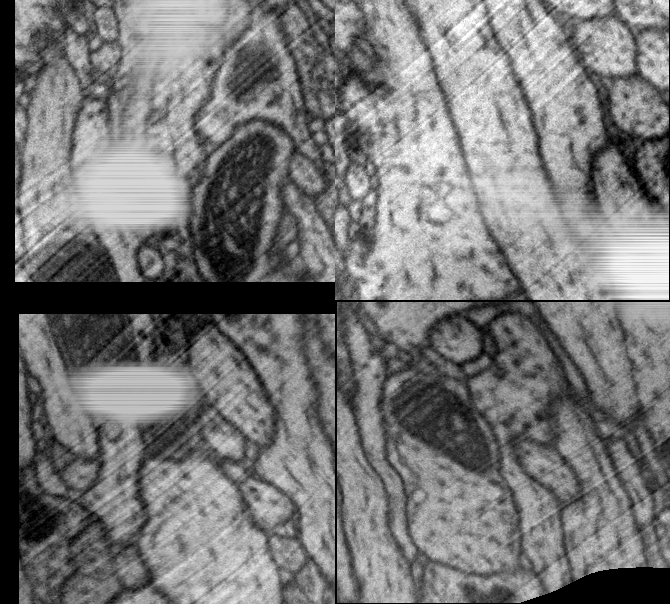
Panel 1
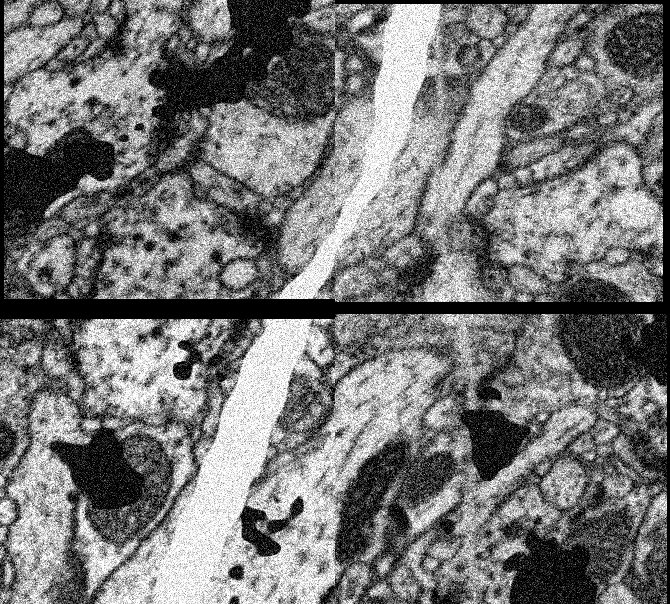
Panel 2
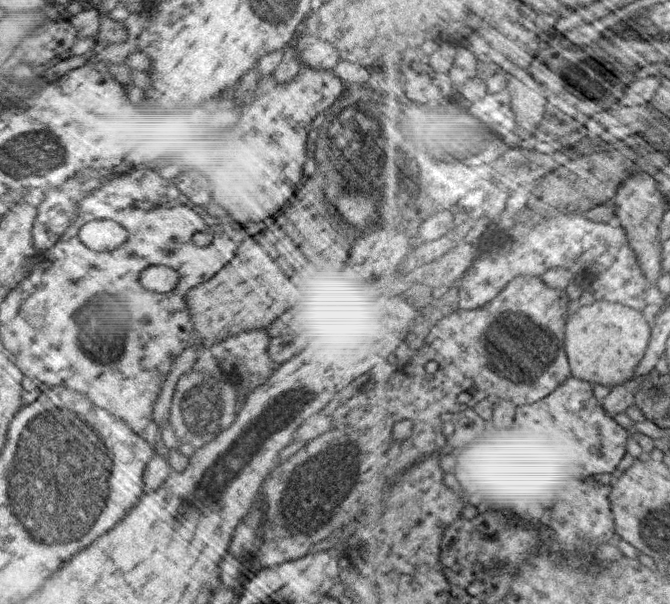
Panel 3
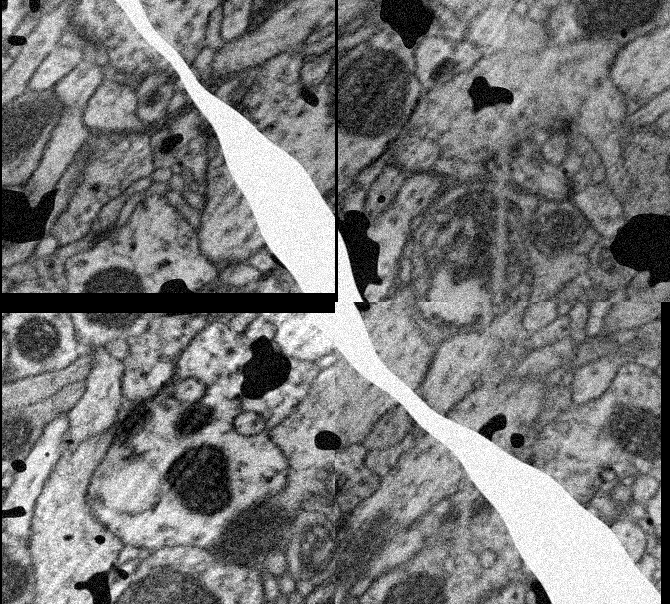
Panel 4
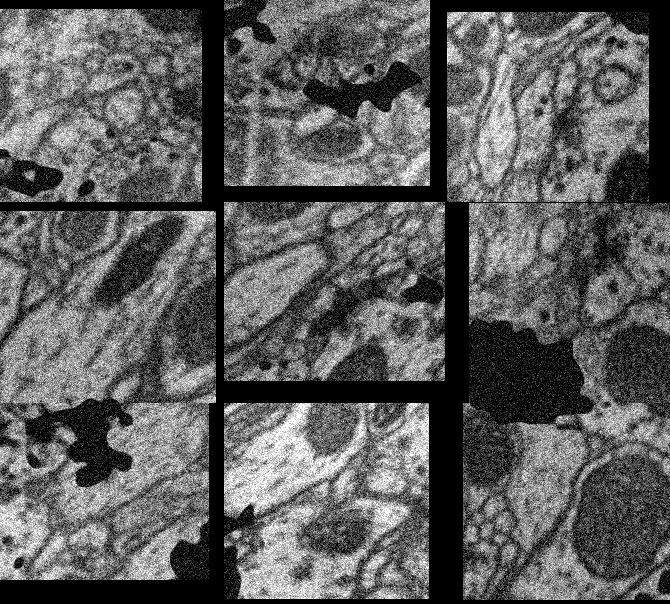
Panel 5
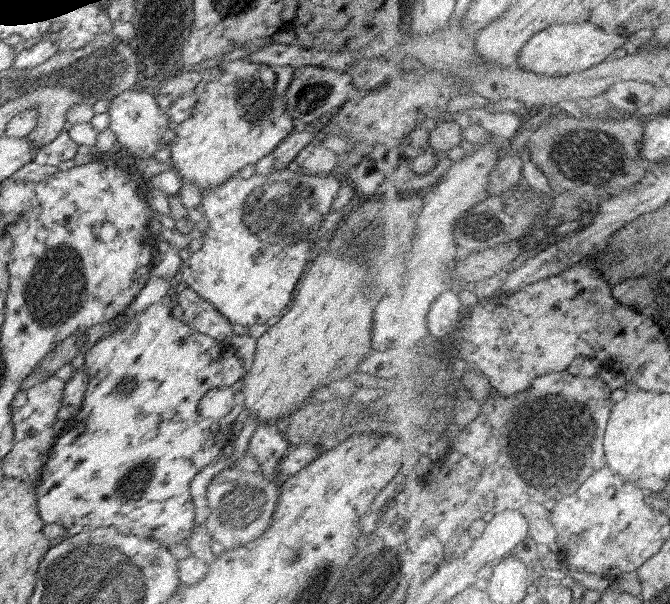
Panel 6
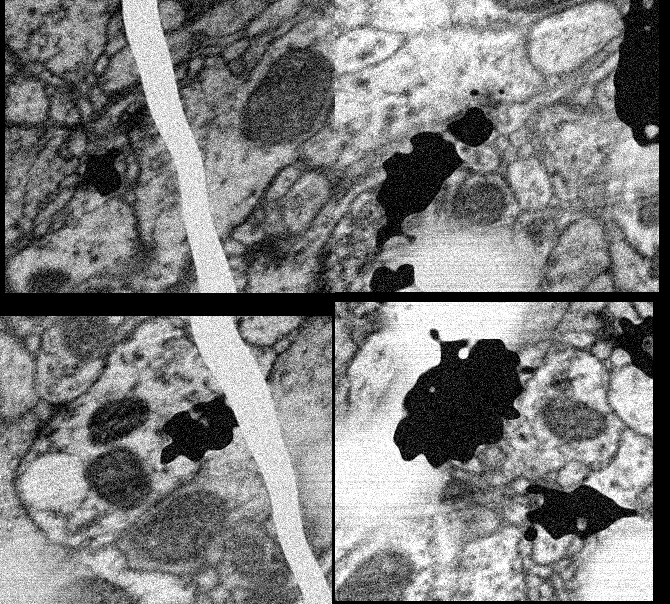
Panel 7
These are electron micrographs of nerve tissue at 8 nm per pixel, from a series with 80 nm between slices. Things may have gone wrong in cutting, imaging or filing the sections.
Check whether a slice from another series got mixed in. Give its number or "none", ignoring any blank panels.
1

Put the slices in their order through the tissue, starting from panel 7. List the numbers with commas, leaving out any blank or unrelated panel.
7, 4, 3, 5, 6, 2

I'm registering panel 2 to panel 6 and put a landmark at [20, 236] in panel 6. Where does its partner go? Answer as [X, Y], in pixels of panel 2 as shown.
[36, 126]

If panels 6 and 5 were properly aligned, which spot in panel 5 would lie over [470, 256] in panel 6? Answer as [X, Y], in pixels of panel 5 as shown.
[331, 171]

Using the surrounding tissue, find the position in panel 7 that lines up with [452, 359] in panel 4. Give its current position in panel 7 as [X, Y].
[380, 346]

